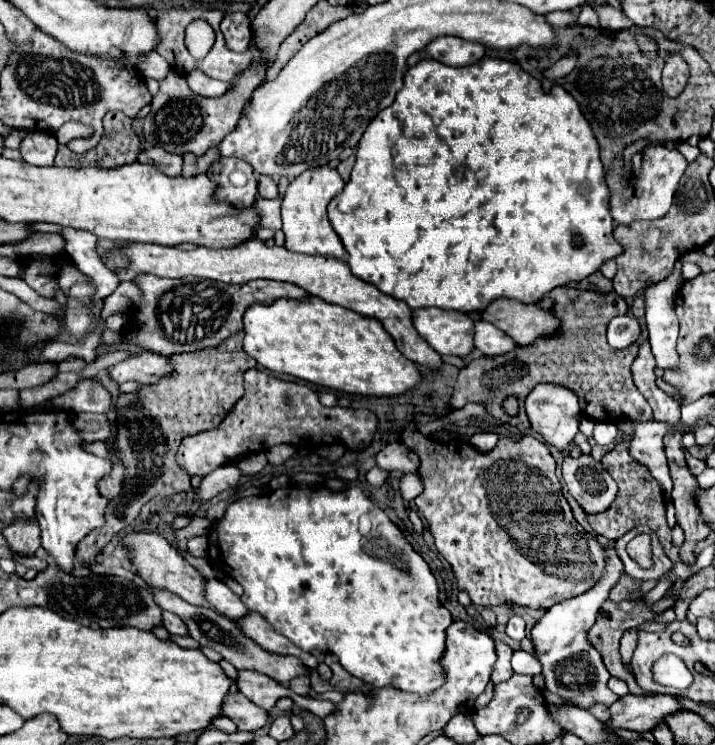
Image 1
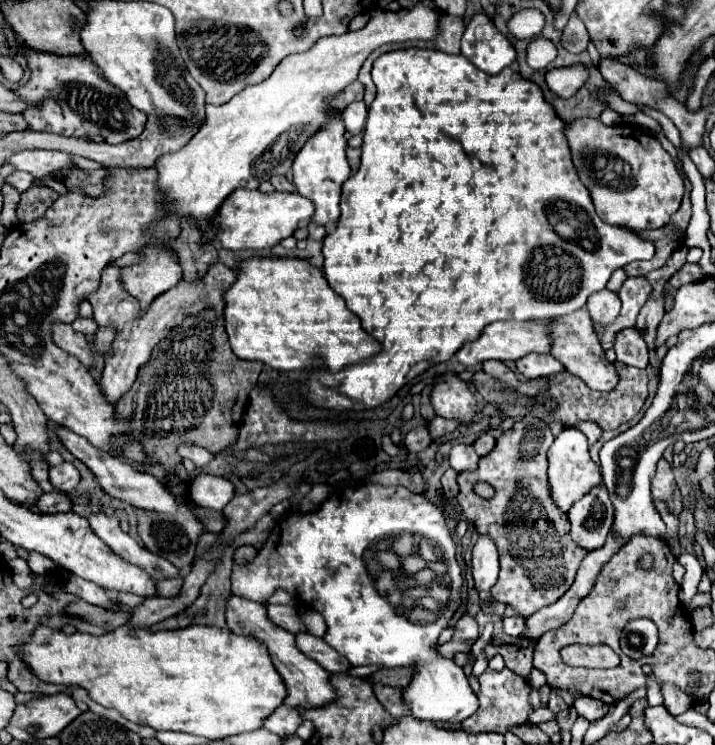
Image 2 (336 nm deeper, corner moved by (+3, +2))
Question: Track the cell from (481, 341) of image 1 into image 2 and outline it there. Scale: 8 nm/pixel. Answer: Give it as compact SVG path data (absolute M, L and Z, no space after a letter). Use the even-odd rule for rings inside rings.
M526 354L524 358L518 358L514 364L518 372L528 380L550 376L564 370L564 366L550 354Z

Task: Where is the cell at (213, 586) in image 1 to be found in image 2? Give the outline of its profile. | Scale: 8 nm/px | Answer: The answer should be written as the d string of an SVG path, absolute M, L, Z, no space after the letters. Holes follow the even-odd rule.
M266 604L266 612L268 612L268 618L276 626L280 626L280 628L292 632L292 634L304 630L304 626L302 626L302 622L300 622L300 618L298 618L298 614L296 614L296 610L292 606L272 606L272 604Z

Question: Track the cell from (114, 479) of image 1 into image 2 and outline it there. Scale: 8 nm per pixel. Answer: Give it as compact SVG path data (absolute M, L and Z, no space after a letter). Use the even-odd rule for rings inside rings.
M64 462L60 466L52 466L50 472L48 472L48 476L50 476L52 486L58 488L58 490L62 490L62 492L74 490L78 486L78 482L80 482L80 472L70 462Z

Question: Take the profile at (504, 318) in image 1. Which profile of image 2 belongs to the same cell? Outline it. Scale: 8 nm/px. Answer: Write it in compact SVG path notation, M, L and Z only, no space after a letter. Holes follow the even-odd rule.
M580 308L564 318L556 318L548 324L548 332L552 334L552 350L550 354L564 364L564 368L572 374L576 374L578 378L582 378L592 390L612 390L618 382L618 374L614 370L614 366L606 360L604 356L604 348L600 346L598 334L594 330L592 318L588 314L586 308Z

